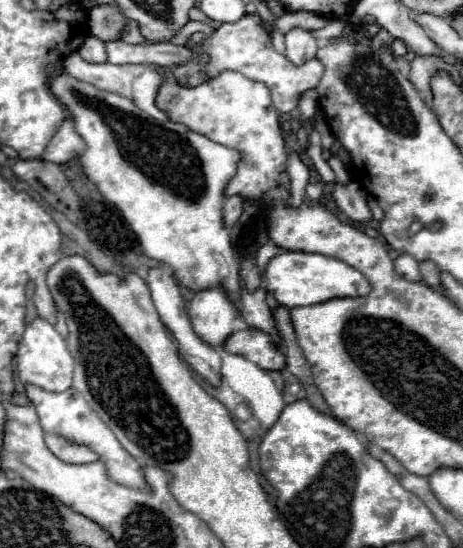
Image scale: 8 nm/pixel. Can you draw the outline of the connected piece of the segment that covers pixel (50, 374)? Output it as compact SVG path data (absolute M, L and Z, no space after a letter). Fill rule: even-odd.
M36 319L26 327L24 337L20 341L16 353L16 369L22 383L32 383L46 391L66 391L72 387L74 357L68 351L66 339L54 329L54 325L44 319Z

